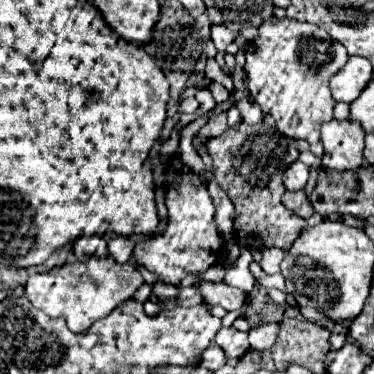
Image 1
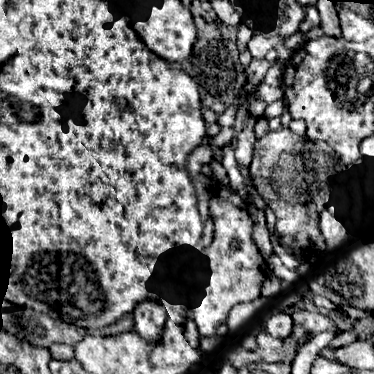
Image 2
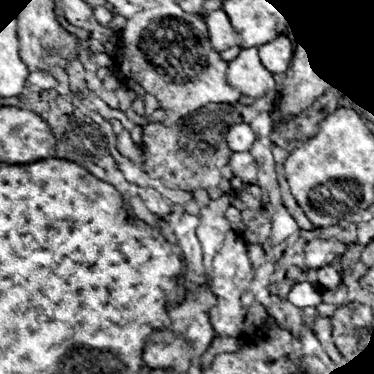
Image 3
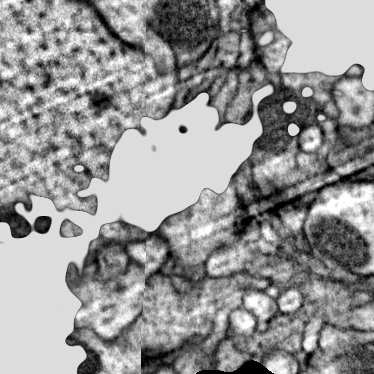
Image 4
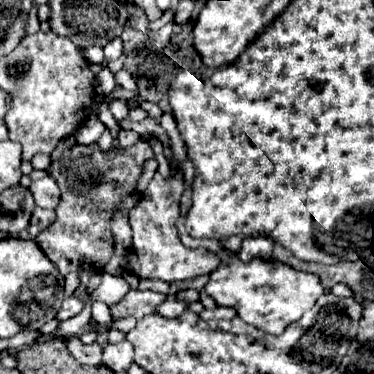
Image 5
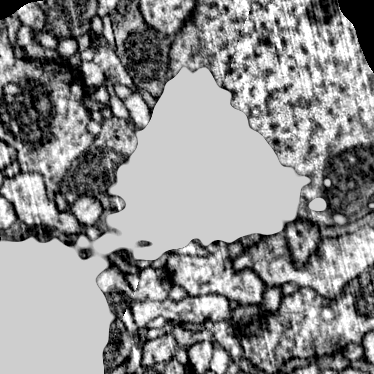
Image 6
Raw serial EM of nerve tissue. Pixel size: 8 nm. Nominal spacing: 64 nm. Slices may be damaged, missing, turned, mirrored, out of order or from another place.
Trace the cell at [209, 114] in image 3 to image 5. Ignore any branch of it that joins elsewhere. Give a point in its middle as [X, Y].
[80, 242]

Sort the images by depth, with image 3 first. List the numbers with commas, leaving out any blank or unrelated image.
3, 6, 2, 4, 1, 5

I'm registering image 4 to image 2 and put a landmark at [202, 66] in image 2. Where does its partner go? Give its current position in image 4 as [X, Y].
[175, 25]

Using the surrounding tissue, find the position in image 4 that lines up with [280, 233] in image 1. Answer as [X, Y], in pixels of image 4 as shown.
[299, 195]

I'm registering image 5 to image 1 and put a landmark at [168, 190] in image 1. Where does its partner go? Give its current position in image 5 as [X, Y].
[174, 200]

